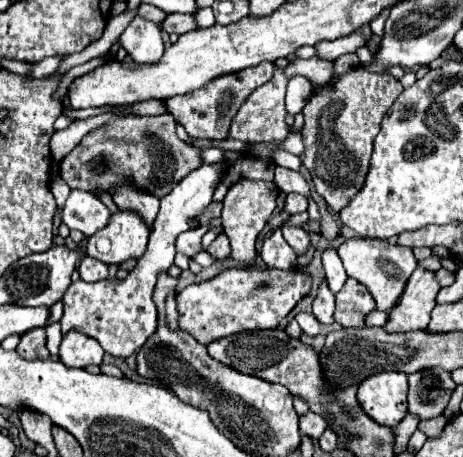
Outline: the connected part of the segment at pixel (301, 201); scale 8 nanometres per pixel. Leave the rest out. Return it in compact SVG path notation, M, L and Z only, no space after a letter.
M286 194L284 212L296 214L296 212L306 212L306 208L308 208L308 202L306 202L304 196L300 196L300 194Z

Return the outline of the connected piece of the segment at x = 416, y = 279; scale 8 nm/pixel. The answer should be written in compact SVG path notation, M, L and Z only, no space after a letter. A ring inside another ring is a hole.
M420 266L412 272L400 300L390 308L388 322L382 326L386 332L408 332L424 330L430 324L430 312L436 306L436 292L440 284L434 272L422 270Z

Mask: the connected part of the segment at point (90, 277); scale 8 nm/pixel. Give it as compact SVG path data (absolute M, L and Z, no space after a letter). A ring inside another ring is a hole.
M84 256L80 266L78 266L78 274L84 282L96 282L96 280L104 280L108 276L108 266L92 256Z

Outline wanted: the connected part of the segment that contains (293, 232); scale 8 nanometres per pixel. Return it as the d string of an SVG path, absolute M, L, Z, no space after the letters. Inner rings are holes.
M284 226L282 228L282 234L284 234L284 240L292 246L292 250L302 256L308 252L310 248L310 236L308 232L304 232L302 228L292 228L292 226Z

